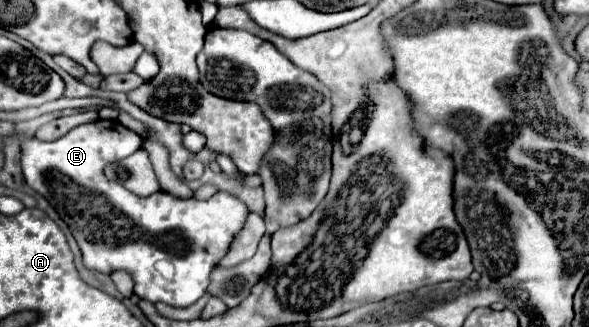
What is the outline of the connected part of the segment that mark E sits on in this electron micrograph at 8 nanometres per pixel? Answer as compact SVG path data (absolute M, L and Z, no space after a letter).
M98 119L94 123L72 129L68 135L52 143L40 141L36 137L24 137L20 141L20 161L26 183L30 183L36 193L44 195L48 203L56 207L62 221L70 227L74 239L80 245L86 269L106 275L122 269L134 279L134 293L140 299L150 303L166 303L172 307L190 307L206 293L212 267L220 263L238 231L244 227L248 207L226 191L218 191L206 201L198 201L194 197L180 199L164 191L152 193L148 197L138 197L122 185L108 181L104 177L104 165L132 155L140 149L140 143L142 139L138 133L130 131L122 123Z

